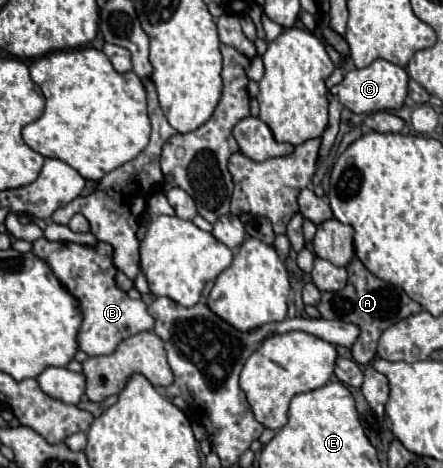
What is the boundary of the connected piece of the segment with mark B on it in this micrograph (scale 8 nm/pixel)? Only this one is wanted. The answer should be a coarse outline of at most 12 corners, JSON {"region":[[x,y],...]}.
{"region":[[33,242],[79,300],[79,348],[111,354],[153,328],[142,299],[115,284],[105,242]]}

